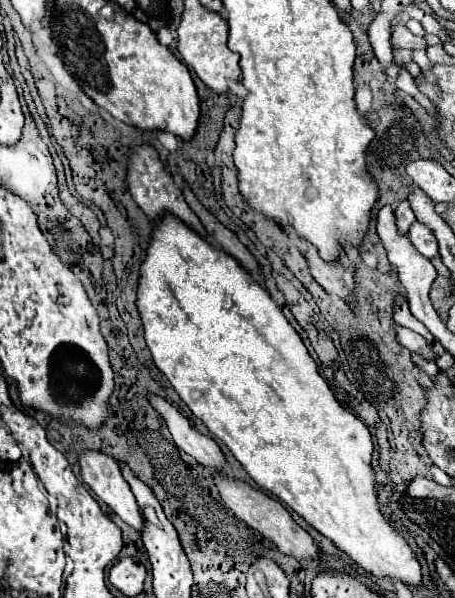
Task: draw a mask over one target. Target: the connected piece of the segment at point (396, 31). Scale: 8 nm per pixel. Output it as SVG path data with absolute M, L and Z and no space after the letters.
M393 26L393 44L395 44L397 48L409 48L409 50L427 48L425 38L413 36L413 34L409 32L409 28L405 28L405 26Z

